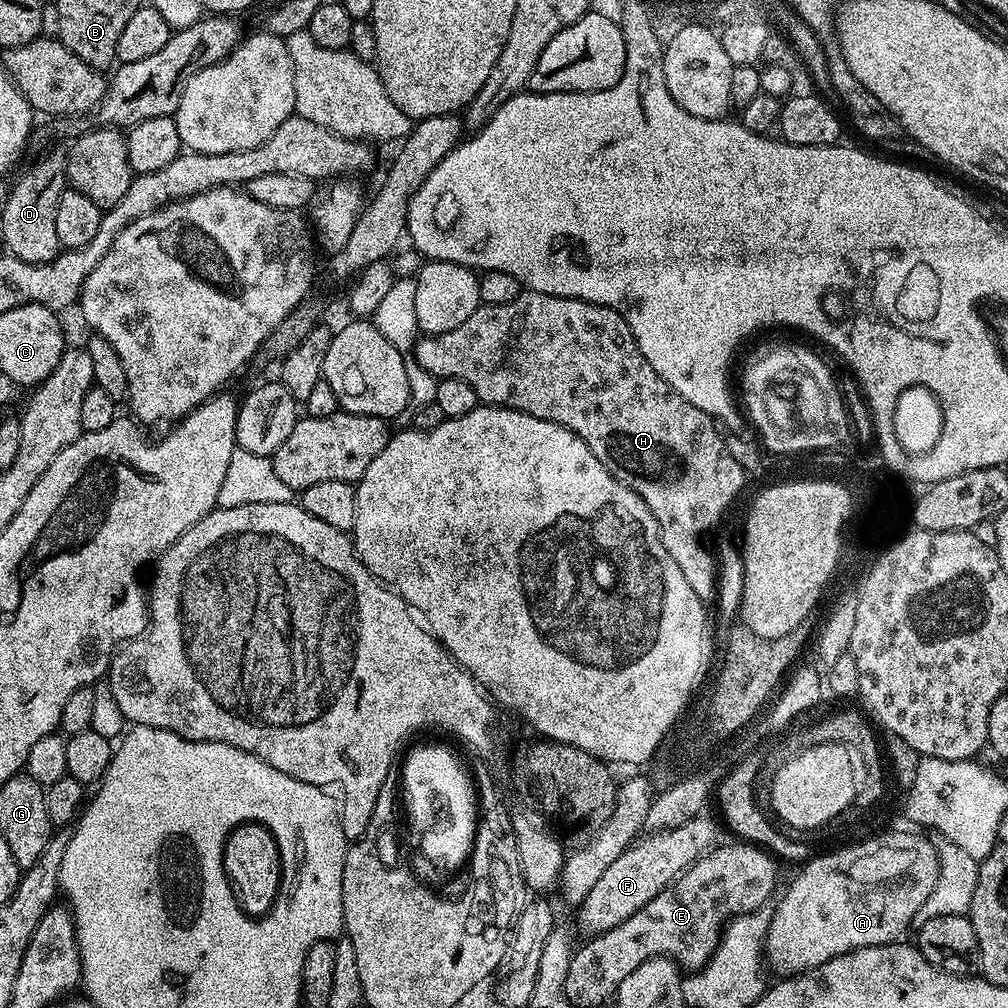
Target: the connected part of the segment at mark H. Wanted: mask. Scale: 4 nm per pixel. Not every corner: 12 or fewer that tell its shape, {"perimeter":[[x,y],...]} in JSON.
{"perimeter":[[524,290],[421,335],[481,405],[578,434],[690,590],[744,488],[623,312]]}

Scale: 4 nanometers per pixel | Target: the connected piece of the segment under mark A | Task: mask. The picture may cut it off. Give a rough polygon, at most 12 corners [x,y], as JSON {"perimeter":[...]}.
{"perimeter":[[880,832],[813,855],[762,945],[787,978],[901,939],[935,843]]}

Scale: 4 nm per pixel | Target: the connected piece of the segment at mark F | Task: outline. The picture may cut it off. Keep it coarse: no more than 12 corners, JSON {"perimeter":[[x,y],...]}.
{"perimeter":[[708,814],[639,839],[575,909],[614,930],[717,843]]}

